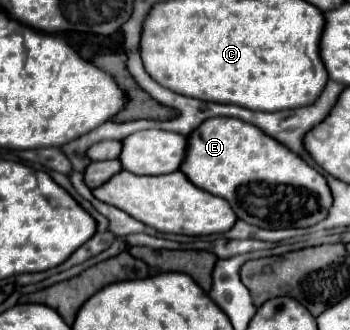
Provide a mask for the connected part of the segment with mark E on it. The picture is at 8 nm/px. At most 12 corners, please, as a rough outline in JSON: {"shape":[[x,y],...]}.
{"shape":[[235,117],[187,137],[181,171],[263,229],[329,215],[327,179]]}

